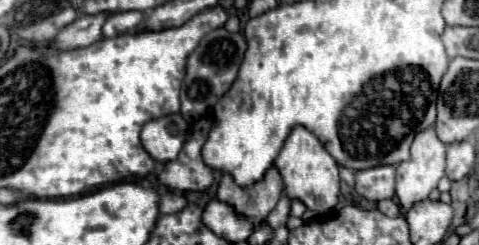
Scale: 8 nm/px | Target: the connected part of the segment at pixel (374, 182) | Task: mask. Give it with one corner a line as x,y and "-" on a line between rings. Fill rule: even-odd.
382,166
382,168
368,168
366,172
354,172
356,182
354,190
372,202
394,198
394,184
396,184
396,168

